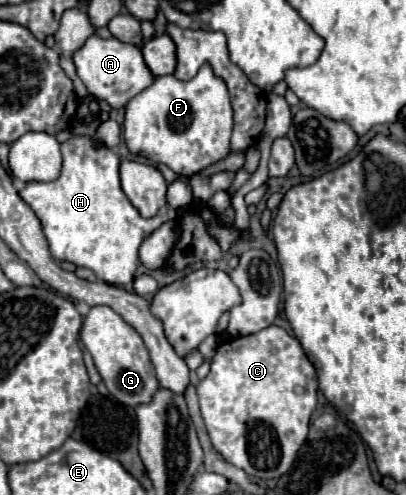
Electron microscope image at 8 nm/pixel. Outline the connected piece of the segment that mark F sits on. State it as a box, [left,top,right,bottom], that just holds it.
[124,63,234,177]

